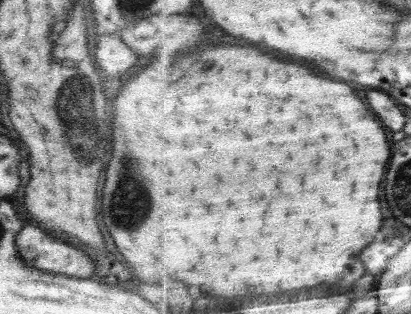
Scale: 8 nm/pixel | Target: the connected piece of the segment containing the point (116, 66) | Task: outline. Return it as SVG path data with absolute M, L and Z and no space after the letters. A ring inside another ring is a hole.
M101 34L96 37L97 49L95 49L95 59L99 63L97 69L103 69L101 73L105 77L113 75L125 75L131 67L137 63L137 55L127 47L117 34Z

